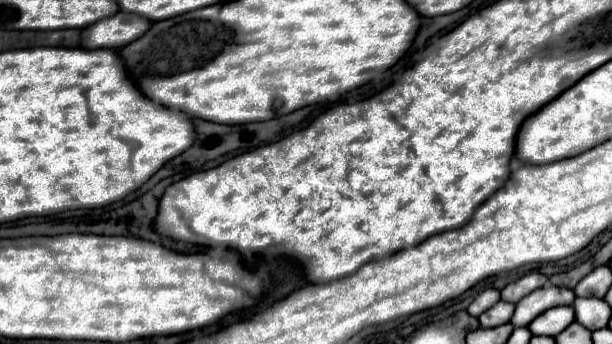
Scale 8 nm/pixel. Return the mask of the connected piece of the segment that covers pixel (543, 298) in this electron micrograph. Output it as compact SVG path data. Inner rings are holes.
M545 285L533 293L529 293L525 299L521 299L515 305L515 313L511 317L511 323L515 327L525 327L529 325L537 315L541 315L543 311L557 307L557 305L571 305L575 299L575 293L571 289L565 287L553 287L553 285Z

